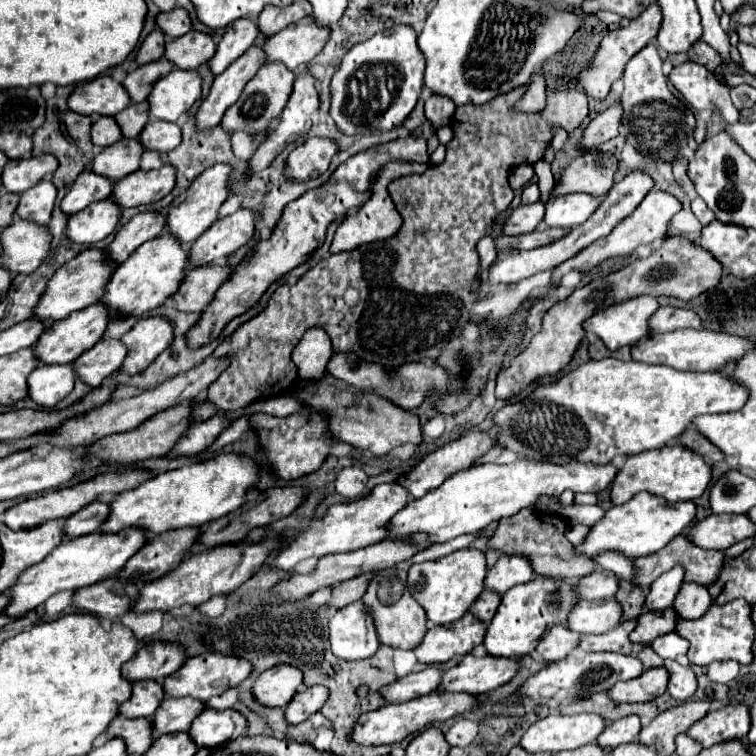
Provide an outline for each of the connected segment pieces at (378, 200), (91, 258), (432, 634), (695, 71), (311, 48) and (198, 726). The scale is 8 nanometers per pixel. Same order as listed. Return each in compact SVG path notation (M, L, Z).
M388 161L388 165L384 165L384 169L378 171L378 175L374 177L374 185L372 185L372 197L358 209L358 213L348 215L336 229L334 241L330 245L330 253L340 253L340 251L352 251L364 243L372 243L372 241L380 241L380 239L388 239L396 233L396 207L388 195L388 183L396 177L402 175L412 175L412 173L424 173L430 165L428 163L414 163L414 161Z
M86 249L78 253L72 261L62 265L48 281L44 297L40 297L34 309L34 317L42 321L58 321L68 317L72 311L84 309L86 305L100 301L100 293L104 293L104 285L108 285L108 277L112 277L112 269L116 267L118 265L112 265L112 261L108 261L108 253L104 253L104 249Z
M466 613L466 617L456 623L432 625L414 653L420 663L438 665L452 659L454 655L470 653L484 641L486 629L488 625L484 621L476 621L472 613Z
M692 61L680 63L670 73L672 85L684 95L694 109L718 111L728 123L740 121L740 111L732 105L728 87L724 87L712 71Z
M308 15L304 21L296 21L296 25L290 25L284 33L276 33L276 37L266 41L266 61L282 61L290 71L294 71L296 67L310 63L310 59L324 49L328 33L332 31L320 29L320 25L312 21L312 15Z
M204 709L190 727L190 737L198 747L218 747L246 735L248 719L236 709Z

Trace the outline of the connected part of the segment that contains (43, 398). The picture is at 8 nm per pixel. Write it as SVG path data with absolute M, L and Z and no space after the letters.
M38 365L28 377L28 397L42 409L52 409L60 403L76 383L72 365Z

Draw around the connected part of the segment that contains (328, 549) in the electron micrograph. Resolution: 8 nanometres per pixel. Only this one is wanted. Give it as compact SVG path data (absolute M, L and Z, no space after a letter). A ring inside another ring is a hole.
M384 483L384 485L376 485L368 497L362 497L358 501L352 503L342 503L342 505L332 505L328 509L328 513L324 515L324 525L322 529L304 529L298 533L298 537L294 537L294 541L290 541L280 555L272 561L274 567L278 569L294 569L296 563L300 563L302 559L310 559L310 557L324 557L330 553L348 553L348 551L356 551L362 547L368 547L372 543L378 543L382 539L388 537L388 521L404 507L408 505L410 497L408 497L408 489L398 485L398 483Z

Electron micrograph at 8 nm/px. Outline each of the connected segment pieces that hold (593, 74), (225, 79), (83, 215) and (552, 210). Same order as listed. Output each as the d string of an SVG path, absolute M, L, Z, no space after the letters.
M652 3L640 17L632 19L626 27L618 27L618 29L610 31L610 33L600 41L592 65L590 65L588 69L582 69L582 71L576 75L576 83L586 91L586 95L588 95L590 99L594 99L594 101L606 99L606 95L610 93L612 83L622 77L622 71L624 71L626 61L632 59L640 49L644 49L644 47L648 45L648 41L650 41L652 37L658 35L660 23L662 23L660 7L658 7L656 3Z
M258 37L258 41L248 51L244 51L224 73L220 73L214 79L208 97L202 101L202 105L196 113L196 123L200 129L218 125L224 111L232 103L238 101L244 85L262 67L260 61L264 61L264 57L260 57L260 41L266 41L266 39L268 37Z
M112 199L94 201L88 205L88 209L74 213L68 217L68 237L74 243L96 243L114 233L118 221L120 221L120 205Z
M570 193L554 197L546 203L544 223L548 227L576 227L582 225L598 207L602 199L588 193Z

